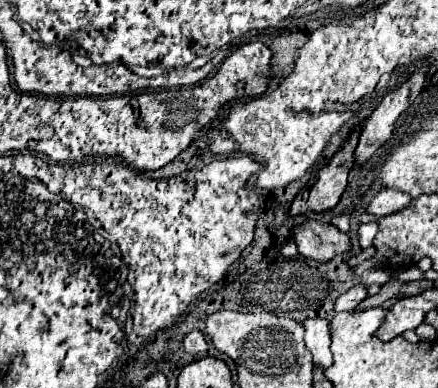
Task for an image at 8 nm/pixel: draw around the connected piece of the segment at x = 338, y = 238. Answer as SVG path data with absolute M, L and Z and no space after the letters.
M313 219L295 229L295 243L303 257L315 259L319 263L327 263L333 257L351 251L351 239L347 233L341 233L331 223L321 223Z

